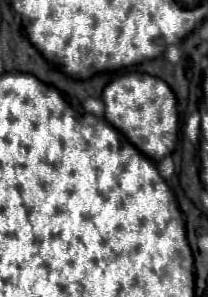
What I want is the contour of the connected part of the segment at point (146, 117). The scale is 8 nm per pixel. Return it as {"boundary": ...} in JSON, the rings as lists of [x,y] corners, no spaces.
{"boundary":[[[137,72],[117,76],[105,86],[103,104],[105,120],[121,130],[151,160],[159,162],[161,158],[171,154],[177,142],[177,100],[173,90],[161,78]]]}

